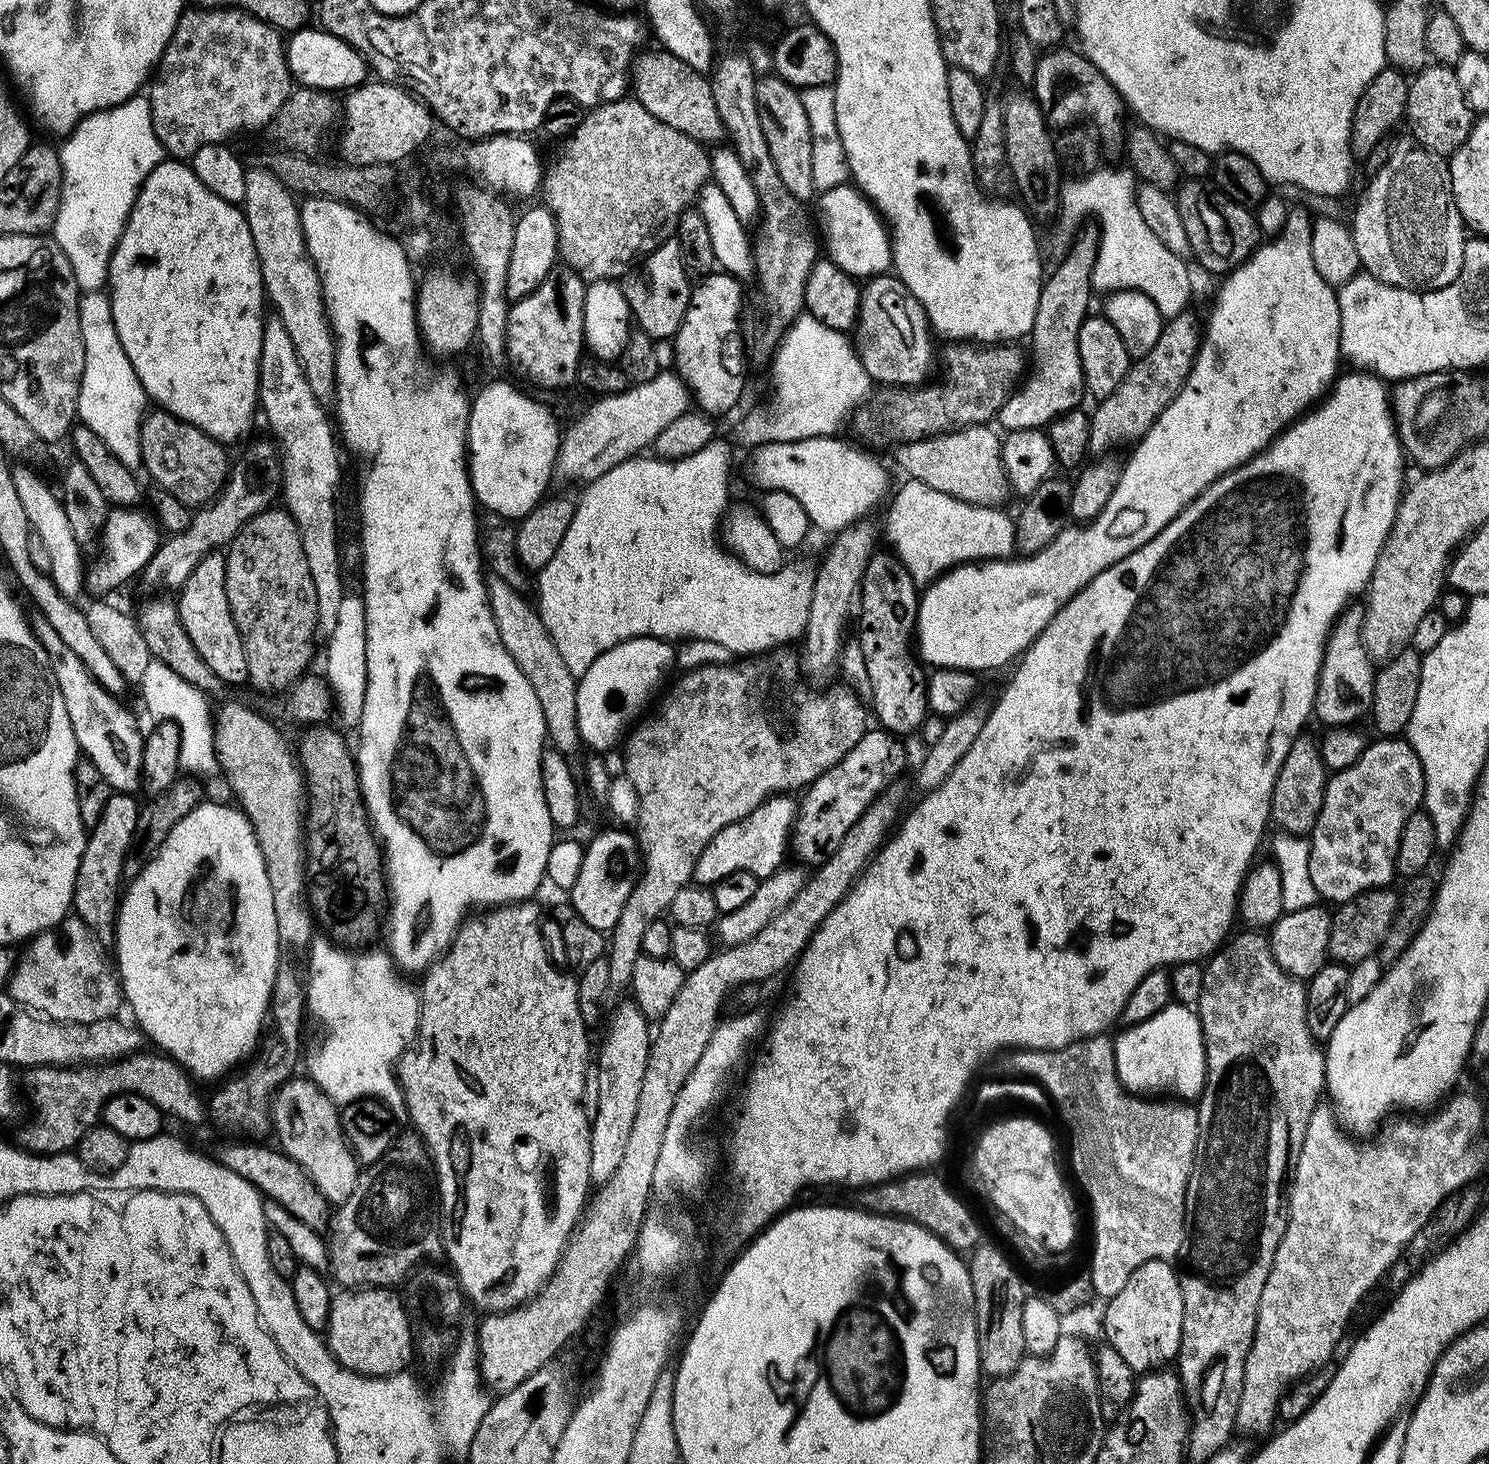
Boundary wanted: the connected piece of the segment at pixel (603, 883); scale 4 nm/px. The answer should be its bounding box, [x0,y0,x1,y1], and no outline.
[578,832,642,933]

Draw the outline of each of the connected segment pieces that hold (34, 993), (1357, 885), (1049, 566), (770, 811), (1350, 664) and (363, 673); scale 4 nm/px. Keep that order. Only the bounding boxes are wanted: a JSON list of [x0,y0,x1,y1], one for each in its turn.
[[6,914,122,1024],[1310,738,1423,906],[914,207,1342,674],[695,794,798,886],[1314,606,1376,726],[325,596,368,726]]

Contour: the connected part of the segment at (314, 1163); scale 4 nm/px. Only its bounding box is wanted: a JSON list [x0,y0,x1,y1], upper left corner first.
[272,1078,358,1206]

